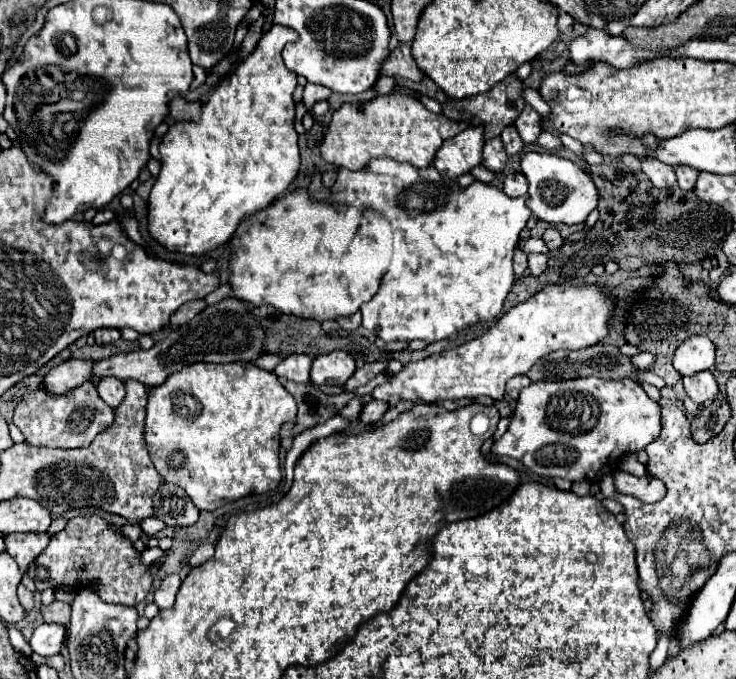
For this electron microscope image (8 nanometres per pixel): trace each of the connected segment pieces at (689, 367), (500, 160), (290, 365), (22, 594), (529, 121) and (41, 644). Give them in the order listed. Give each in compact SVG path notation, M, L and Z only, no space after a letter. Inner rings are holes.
M690 336L674 354L674 368L682 376L692 376L714 368L714 344L706 336Z
M490 138L484 144L484 158L482 158L482 166L490 168L492 172L500 172L504 168L504 160L506 160L506 150L504 150L504 142L502 138Z
M290 354L274 368L274 372L280 378L292 380L292 382L310 382L310 364L312 364L312 358L308 354Z
M22 583L18 586L17 595L21 605L26 611L30 611L34 607L34 594Z
M526 106L514 124L516 124L516 128L518 128L518 132L526 144L536 142L538 136L544 132L542 116L532 106Z
M50 622L50 624L42 624L34 630L32 638L30 638L30 646L38 656L54 656L60 654L60 648L64 644L66 638L66 626Z

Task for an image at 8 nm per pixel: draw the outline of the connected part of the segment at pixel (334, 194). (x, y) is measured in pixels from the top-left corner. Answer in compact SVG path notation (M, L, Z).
M376 158L368 162L366 170L352 172L340 168L336 184L332 186L326 202L350 204L360 212L380 210L390 220L394 232L394 256L390 268L382 276L374 298L360 308L362 326L368 332L378 334L378 338L384 342L436 342L450 338L476 322L494 320L502 312L504 298L514 284L514 248L520 232L532 218L528 196L510 198L500 188L484 182L474 182L468 188L462 188L456 180L442 178L434 166L416 168L412 164L400 164L390 158Z

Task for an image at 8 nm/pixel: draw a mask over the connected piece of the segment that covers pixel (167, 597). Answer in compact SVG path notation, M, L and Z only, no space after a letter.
M168 574L162 580L160 588L154 592L154 602L158 604L158 608L170 608L174 604L174 598L176 598L180 584L182 584L182 580L178 574Z

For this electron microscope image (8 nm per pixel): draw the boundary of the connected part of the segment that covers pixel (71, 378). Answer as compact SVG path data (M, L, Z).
M66 360L52 368L42 386L54 394L64 394L64 390L70 390L74 386L80 386L84 380L94 378L94 360Z

